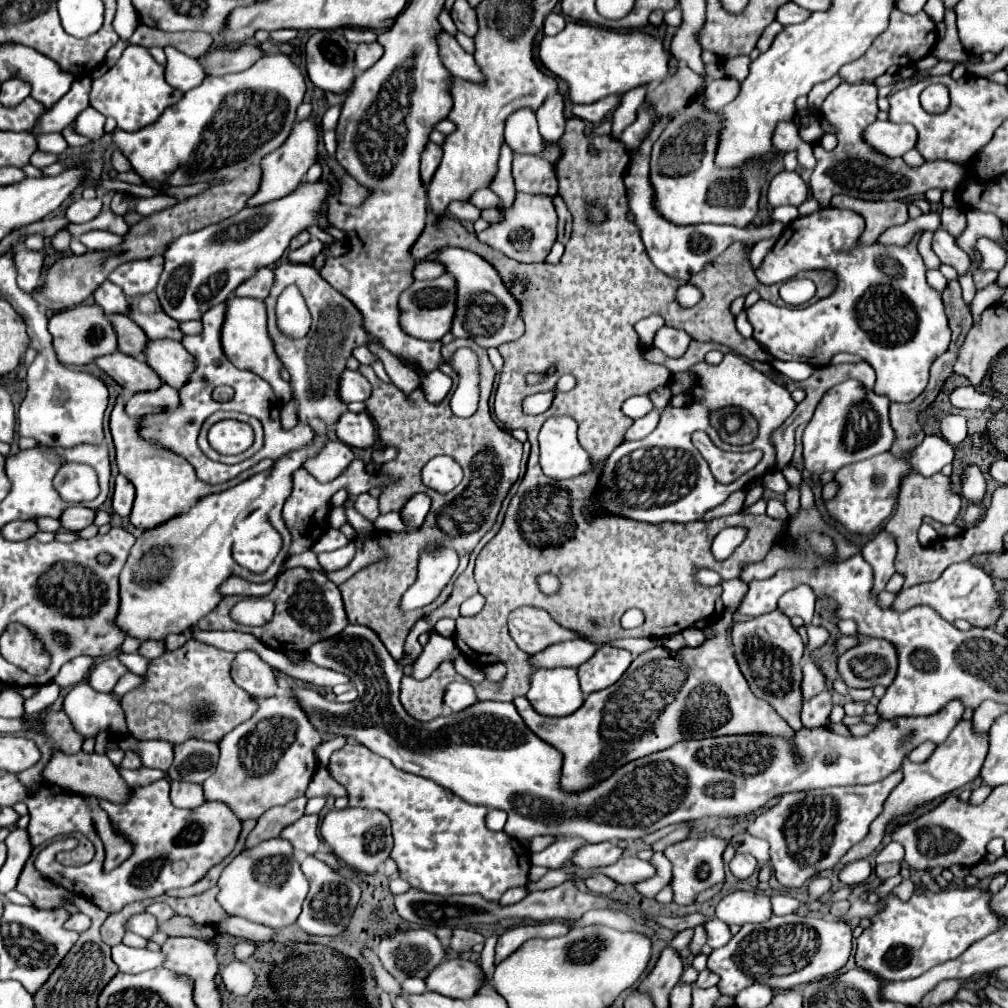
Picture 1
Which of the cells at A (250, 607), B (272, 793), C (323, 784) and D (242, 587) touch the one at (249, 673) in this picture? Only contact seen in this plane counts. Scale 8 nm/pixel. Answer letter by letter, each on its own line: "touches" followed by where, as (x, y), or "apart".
A: apart
B: touches (268, 697)
C: apart
D: apart

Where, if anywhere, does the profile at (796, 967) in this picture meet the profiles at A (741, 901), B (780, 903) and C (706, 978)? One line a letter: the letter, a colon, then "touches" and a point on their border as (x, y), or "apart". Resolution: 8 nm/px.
A: touches (757, 922)
B: touches (785, 914)
C: touches (714, 973)

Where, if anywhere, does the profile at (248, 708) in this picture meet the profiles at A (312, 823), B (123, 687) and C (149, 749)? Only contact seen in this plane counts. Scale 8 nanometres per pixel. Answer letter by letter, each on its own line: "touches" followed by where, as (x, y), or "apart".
A: apart
B: touches (132, 688)
C: touches (150, 739)

